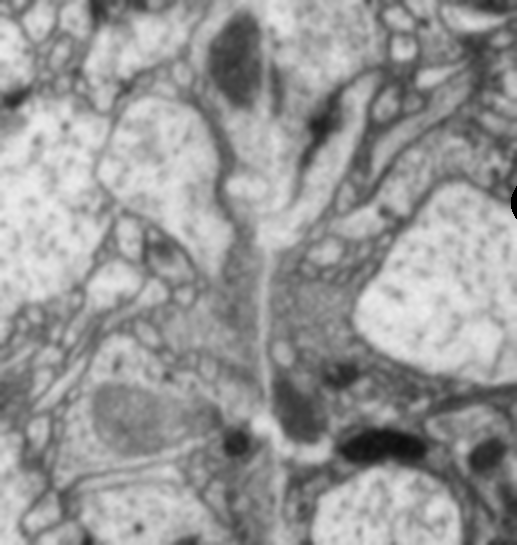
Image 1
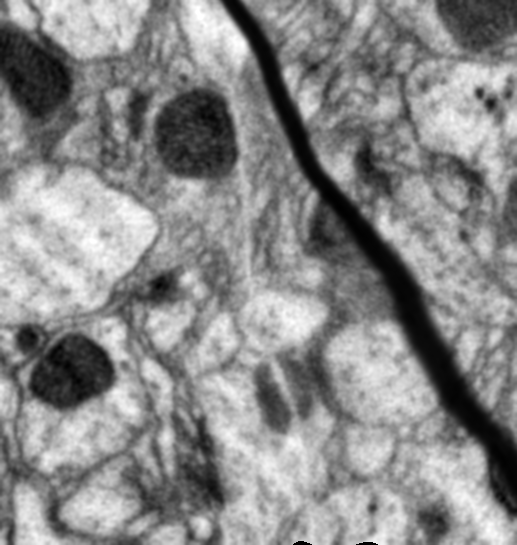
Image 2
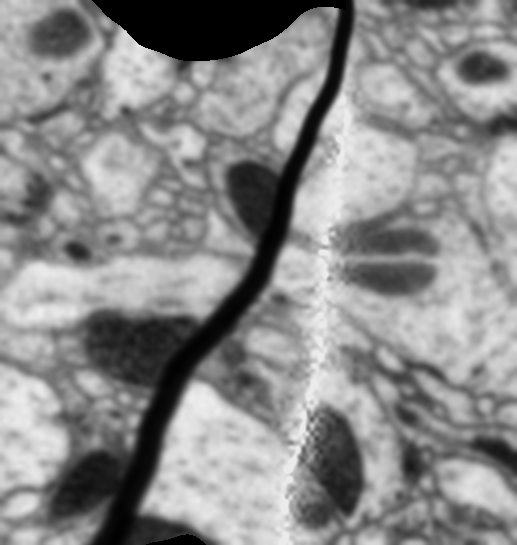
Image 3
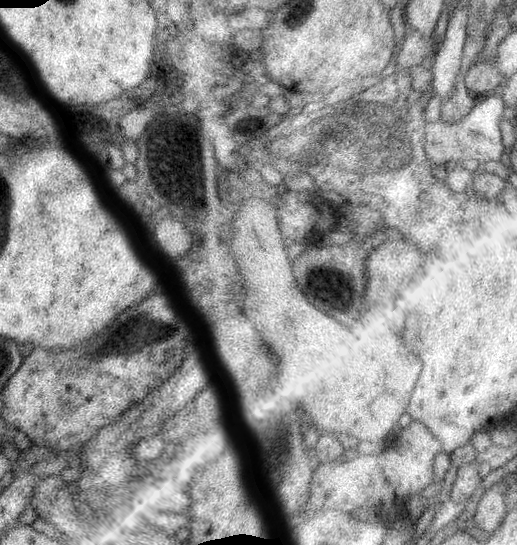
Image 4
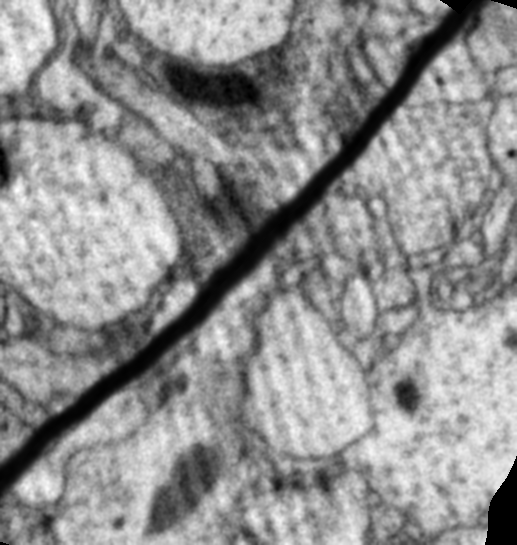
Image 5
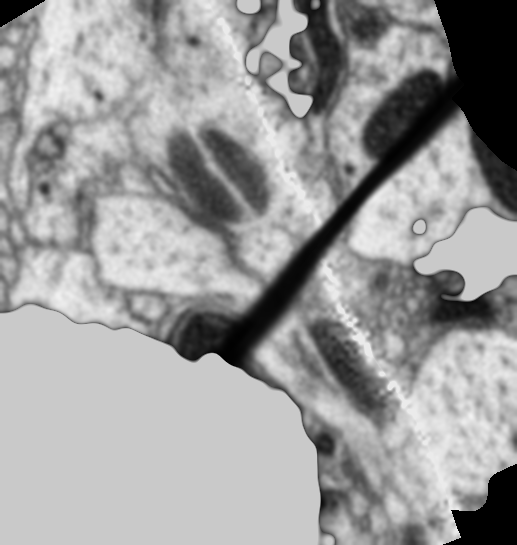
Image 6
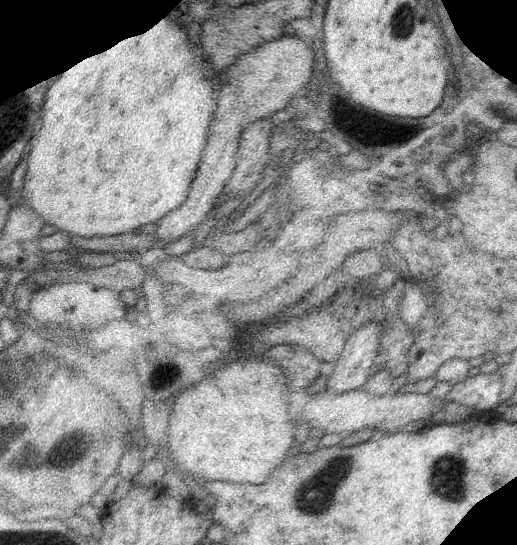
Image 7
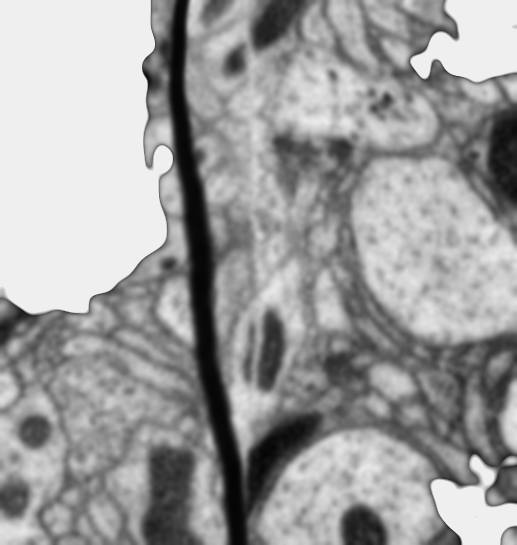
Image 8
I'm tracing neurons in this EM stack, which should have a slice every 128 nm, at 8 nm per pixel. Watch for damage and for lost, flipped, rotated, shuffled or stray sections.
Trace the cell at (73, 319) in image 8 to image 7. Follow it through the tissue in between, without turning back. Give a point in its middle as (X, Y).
(480, 305)

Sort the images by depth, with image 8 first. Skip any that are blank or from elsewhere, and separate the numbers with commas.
8, 7, 5, 1, 4, 6, 3, 2

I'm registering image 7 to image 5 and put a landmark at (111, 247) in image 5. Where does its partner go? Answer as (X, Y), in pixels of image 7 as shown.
(141, 171)

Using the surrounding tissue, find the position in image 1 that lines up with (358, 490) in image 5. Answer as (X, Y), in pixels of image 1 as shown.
(93, 92)

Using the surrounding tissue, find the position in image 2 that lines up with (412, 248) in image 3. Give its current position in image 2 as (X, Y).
(310, 432)

